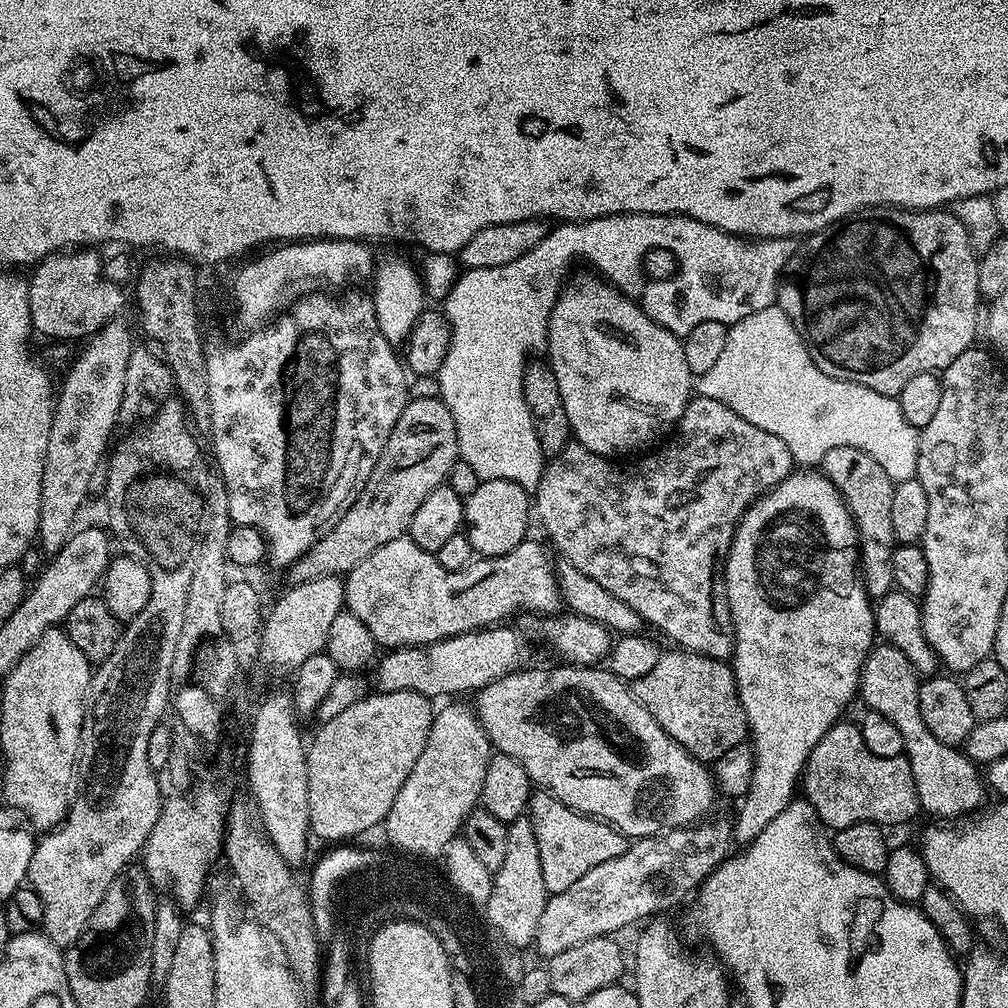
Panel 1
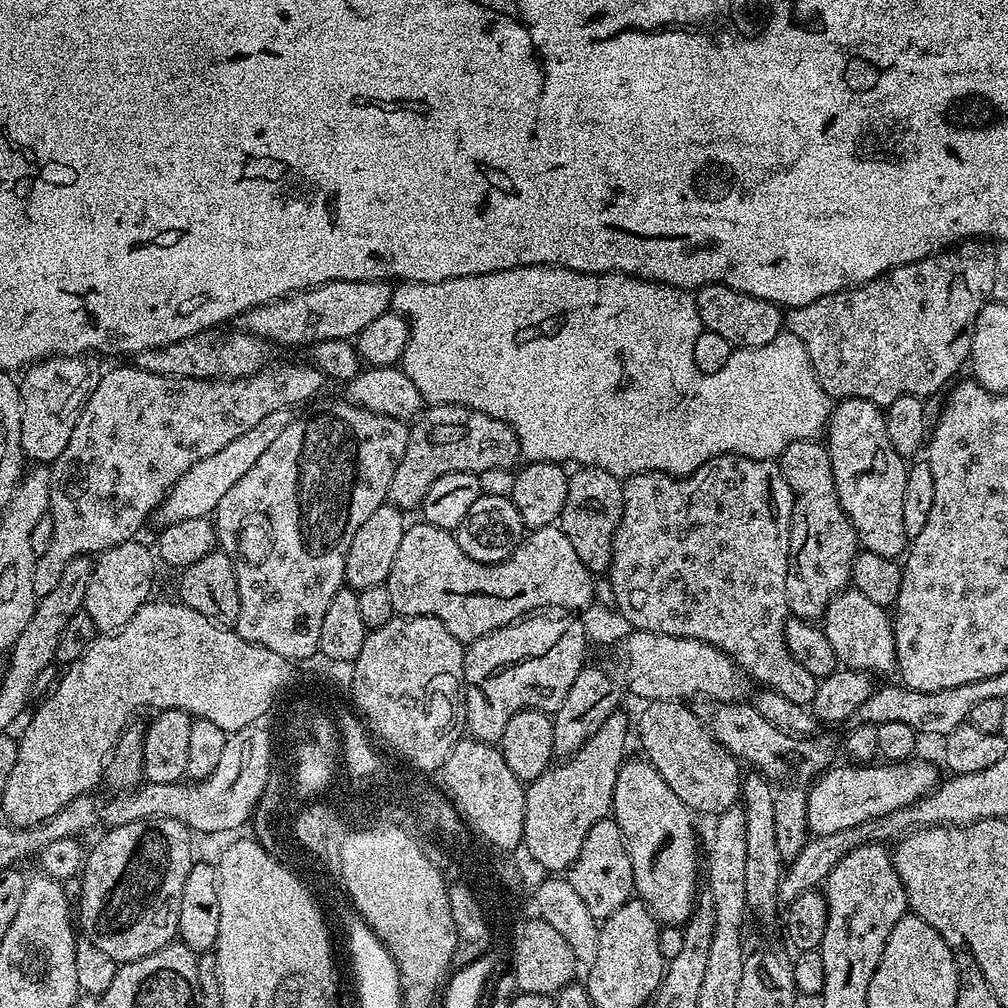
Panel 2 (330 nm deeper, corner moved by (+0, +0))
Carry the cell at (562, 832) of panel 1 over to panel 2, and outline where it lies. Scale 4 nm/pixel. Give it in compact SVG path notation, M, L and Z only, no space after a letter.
M605 818L590 826L590 834L586 834L582 842L582 850L578 850L578 858L568 869L566 879L570 882L570 886L574 886L582 902L586 902L590 914L600 922L610 914L614 914L618 906L633 899L636 887L634 870L624 835L616 825L615 819Z

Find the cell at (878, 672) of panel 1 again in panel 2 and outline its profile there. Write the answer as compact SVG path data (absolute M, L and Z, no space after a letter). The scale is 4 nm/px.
M851 586L833 598L822 617L826 642L830 642L837 661L845 668L872 674L888 671L891 673L896 667L892 622L893 617L882 606L870 602L870 598L858 594L858 590Z

